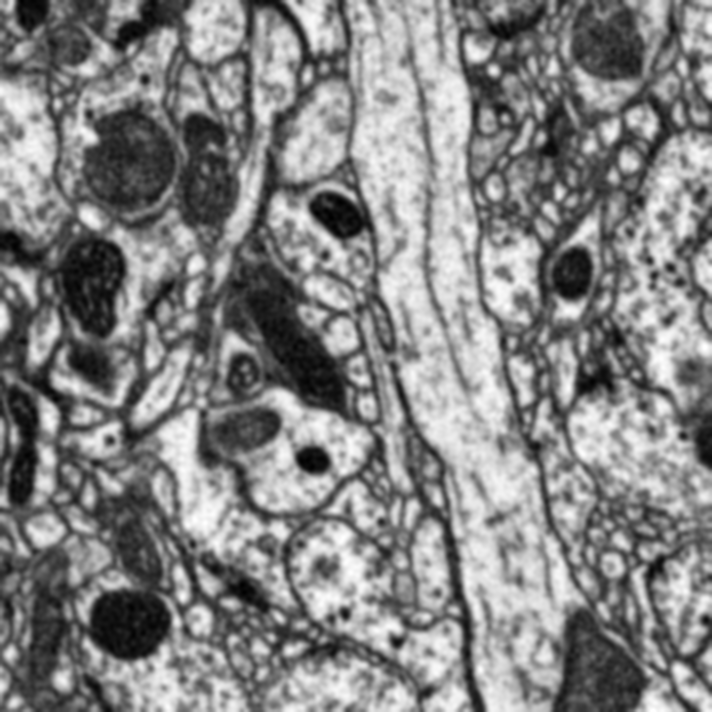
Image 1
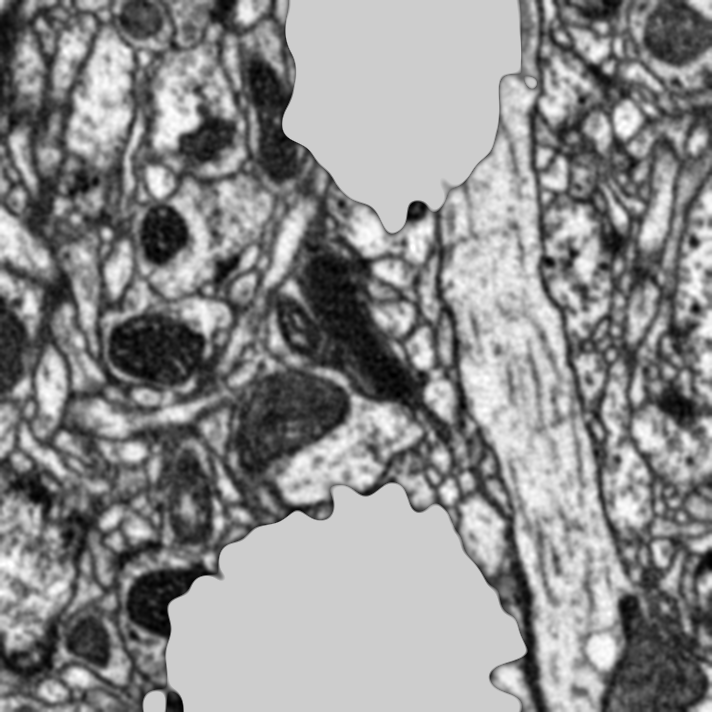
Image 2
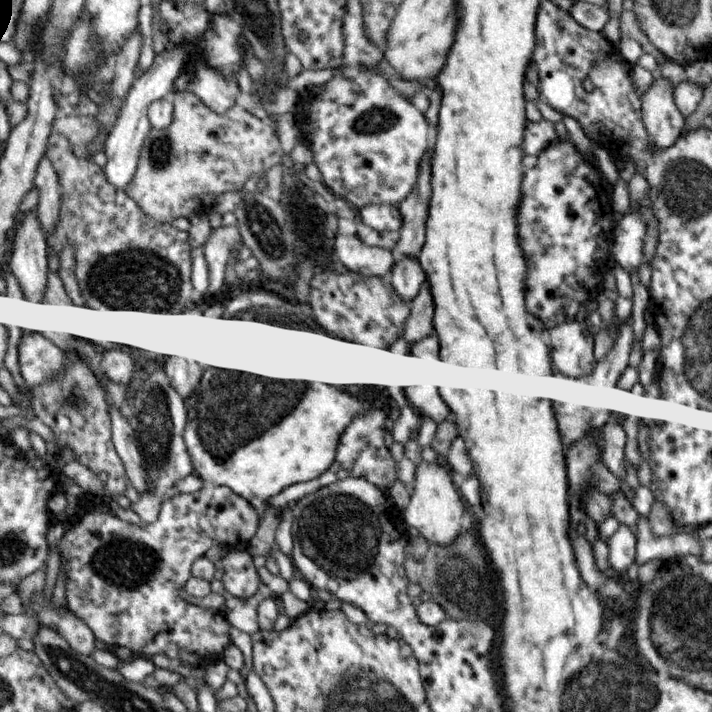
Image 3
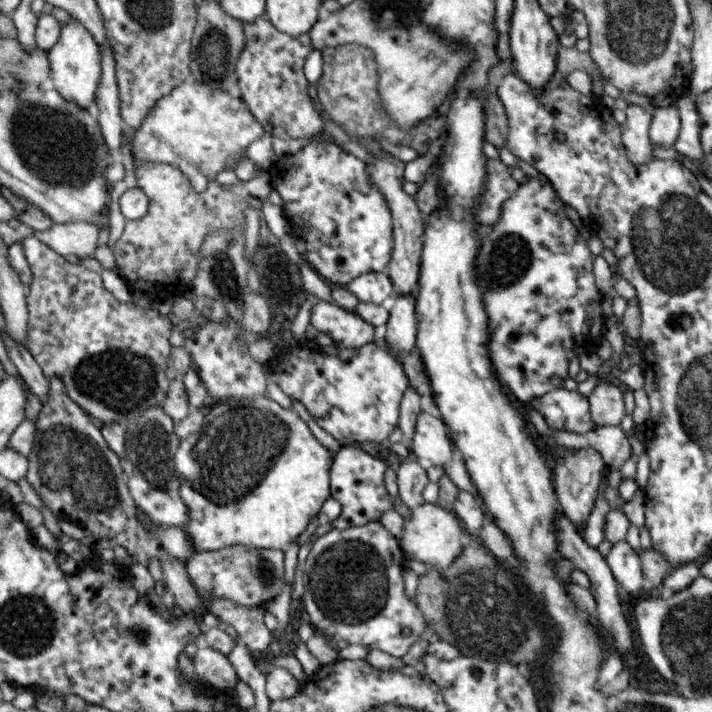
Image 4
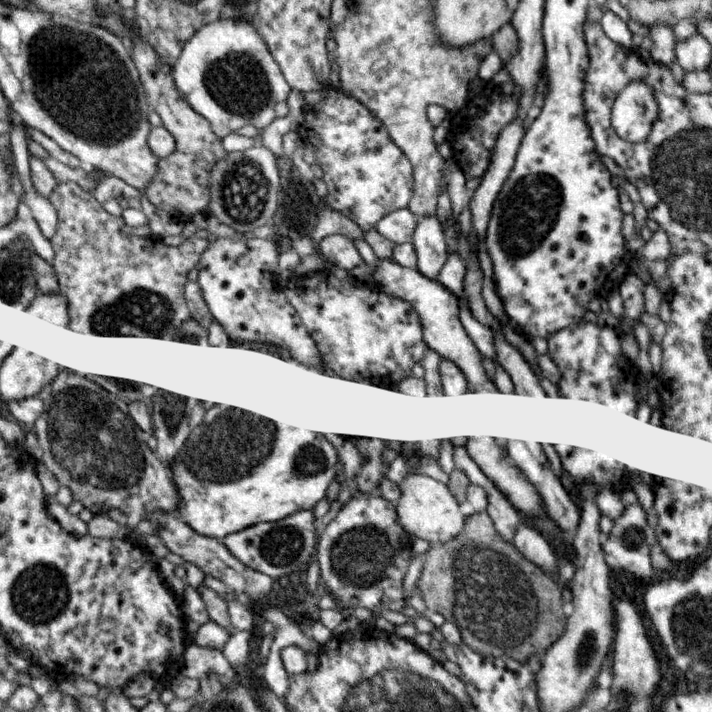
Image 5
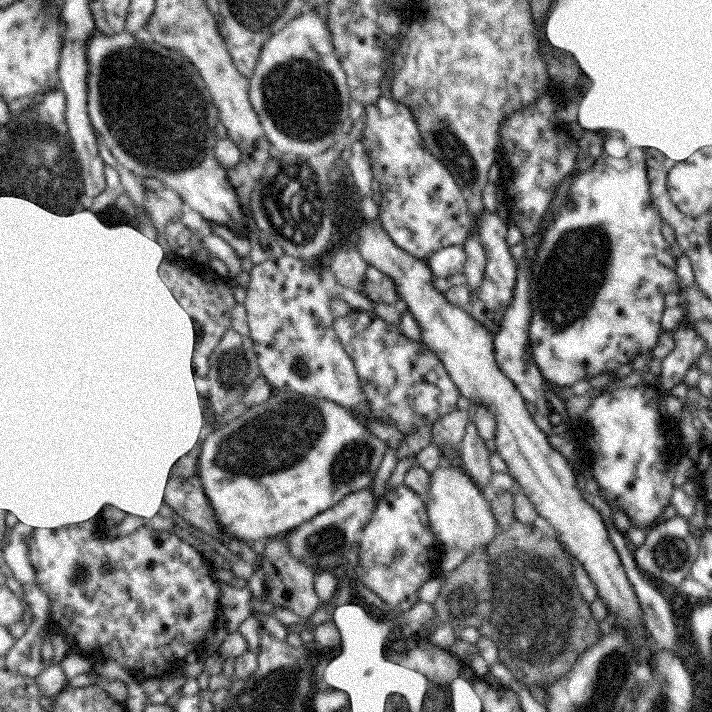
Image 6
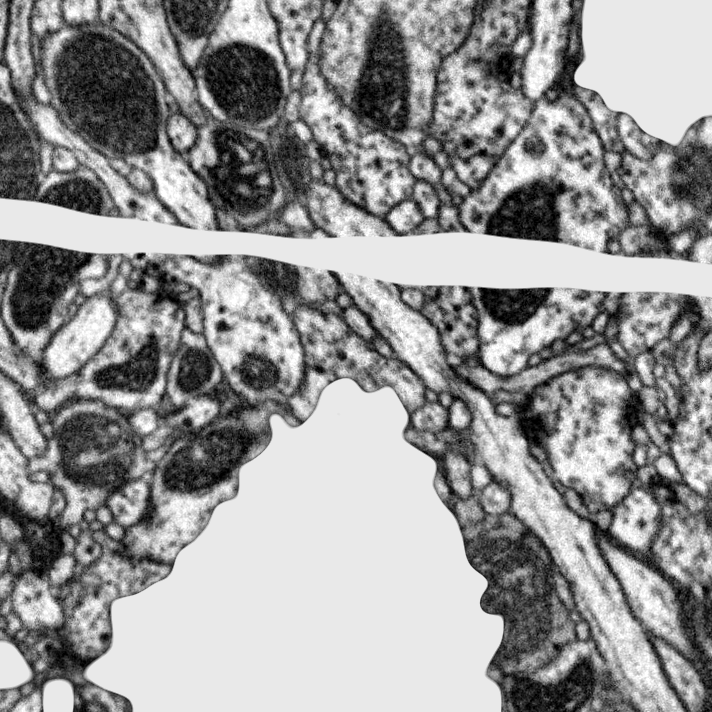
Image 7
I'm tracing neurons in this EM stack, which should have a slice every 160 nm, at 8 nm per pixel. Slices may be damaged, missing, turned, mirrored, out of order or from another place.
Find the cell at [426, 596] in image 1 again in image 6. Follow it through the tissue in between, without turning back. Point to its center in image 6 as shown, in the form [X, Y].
[459, 518]

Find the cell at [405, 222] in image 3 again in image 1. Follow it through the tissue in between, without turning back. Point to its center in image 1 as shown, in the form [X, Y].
[394, 454]

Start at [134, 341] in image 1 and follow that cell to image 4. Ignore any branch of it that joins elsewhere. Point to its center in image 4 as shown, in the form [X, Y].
[159, 255]

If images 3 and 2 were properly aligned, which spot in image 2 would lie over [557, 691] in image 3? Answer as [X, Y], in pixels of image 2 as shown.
[609, 686]

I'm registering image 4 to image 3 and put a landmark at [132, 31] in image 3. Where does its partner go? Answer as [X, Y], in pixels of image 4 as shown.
[102, 130]

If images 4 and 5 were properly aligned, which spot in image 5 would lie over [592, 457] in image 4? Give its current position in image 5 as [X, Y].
[611, 399]

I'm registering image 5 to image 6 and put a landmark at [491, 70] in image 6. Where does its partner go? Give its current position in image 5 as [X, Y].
[427, 36]

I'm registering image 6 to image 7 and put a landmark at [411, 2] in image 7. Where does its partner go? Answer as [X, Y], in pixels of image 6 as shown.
[478, 35]

